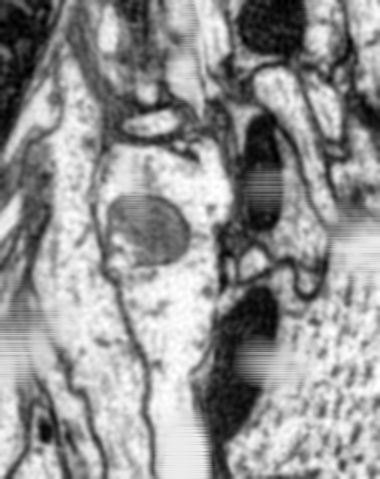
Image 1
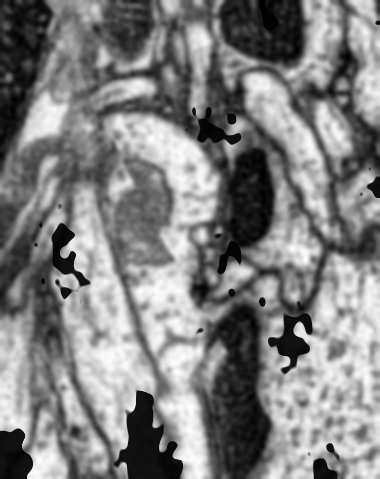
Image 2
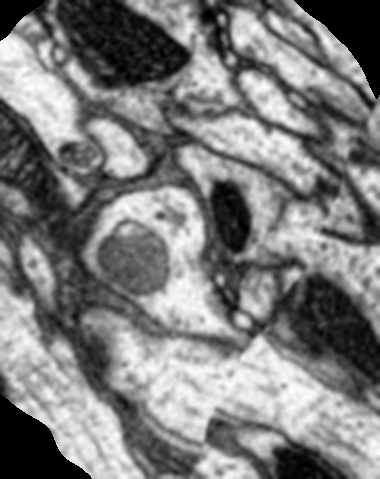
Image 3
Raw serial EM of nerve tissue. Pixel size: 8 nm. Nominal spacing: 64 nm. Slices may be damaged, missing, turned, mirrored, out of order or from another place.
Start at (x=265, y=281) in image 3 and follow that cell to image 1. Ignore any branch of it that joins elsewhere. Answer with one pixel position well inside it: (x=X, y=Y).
(x=257, y=260)

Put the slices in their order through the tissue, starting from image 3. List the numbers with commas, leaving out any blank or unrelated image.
3, 2, 1

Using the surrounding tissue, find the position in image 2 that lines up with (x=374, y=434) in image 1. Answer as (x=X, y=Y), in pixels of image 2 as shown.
(x=368, y=445)

